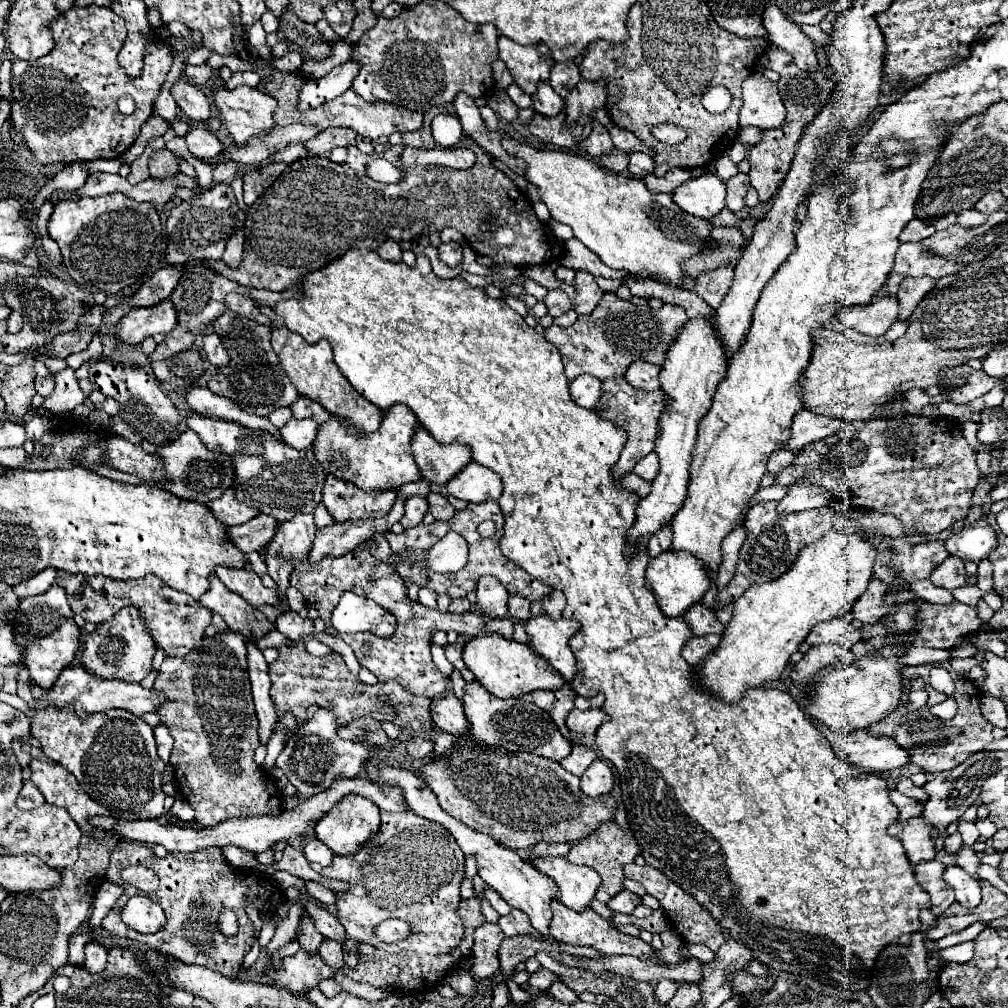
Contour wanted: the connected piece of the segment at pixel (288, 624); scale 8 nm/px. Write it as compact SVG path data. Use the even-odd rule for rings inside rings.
M293 612L279 616L279 618L275 620L275 626L277 626L277 630L279 630L283 636L287 636L289 640L301 640L301 638L305 638L305 636L315 634L313 620L309 620L309 618L303 620L299 614L293 614Z

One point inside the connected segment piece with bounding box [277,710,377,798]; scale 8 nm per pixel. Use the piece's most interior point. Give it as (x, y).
(315, 756)

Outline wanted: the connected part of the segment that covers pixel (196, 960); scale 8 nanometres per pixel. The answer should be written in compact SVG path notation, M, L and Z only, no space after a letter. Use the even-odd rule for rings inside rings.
M121 840L113 854L111 864L107 868L107 880L121 880L121 870L129 864L139 864L145 868L151 868L159 876L159 888L151 894L147 894L155 904L159 904L165 912L165 926L163 930L155 934L139 934L123 924L121 910L113 908L101 922L101 926L121 938L143 942L151 948L155 948L161 954L167 954L183 964L197 964L205 966L213 972L219 972L227 978L237 978L245 954L253 946L253 926L251 920L245 914L245 904L253 902L257 908L271 908L271 910L283 910L287 904L281 900L279 890L269 882L269 878L259 874L247 874L241 876L241 880L233 878L233 868L225 864L225 856L219 848L207 848L197 852L169 852L165 858L157 858L153 854L151 846L145 844L133 844L127 840ZM221 910L233 910L239 918L239 932L235 936L223 936L217 926L217 916Z

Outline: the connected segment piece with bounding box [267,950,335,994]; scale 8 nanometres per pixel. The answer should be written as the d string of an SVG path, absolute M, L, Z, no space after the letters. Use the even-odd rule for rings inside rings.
M299 950L295 956L283 960L281 970L267 970L267 976L281 988L299 994L303 990L315 988L321 978L331 978L335 970L319 956L319 952L309 954Z

